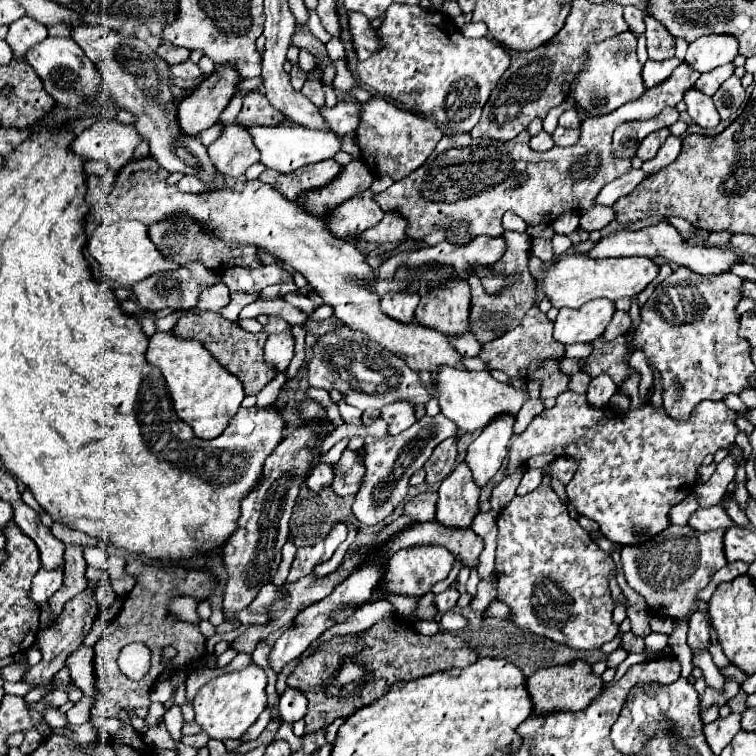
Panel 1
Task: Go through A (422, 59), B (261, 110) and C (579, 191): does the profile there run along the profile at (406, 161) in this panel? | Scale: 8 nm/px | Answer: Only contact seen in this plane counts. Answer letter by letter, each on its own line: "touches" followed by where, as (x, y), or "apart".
A: touches (404, 107)
B: apart
C: touches (424, 162)

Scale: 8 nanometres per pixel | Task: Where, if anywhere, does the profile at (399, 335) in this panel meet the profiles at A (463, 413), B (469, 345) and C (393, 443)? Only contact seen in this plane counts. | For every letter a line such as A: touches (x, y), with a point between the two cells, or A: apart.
A: touches (449, 366)
B: touches (454, 347)
C: apart

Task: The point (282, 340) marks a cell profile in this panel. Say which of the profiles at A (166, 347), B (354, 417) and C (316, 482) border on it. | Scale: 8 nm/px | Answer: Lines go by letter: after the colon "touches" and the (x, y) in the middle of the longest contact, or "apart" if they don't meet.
A: apart
B: apart
C: apart

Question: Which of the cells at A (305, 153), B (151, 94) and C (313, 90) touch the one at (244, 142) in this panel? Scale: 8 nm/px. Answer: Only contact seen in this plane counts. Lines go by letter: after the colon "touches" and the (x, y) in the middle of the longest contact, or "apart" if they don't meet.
A: touches (253, 144)
B: touches (211, 159)
C: apart

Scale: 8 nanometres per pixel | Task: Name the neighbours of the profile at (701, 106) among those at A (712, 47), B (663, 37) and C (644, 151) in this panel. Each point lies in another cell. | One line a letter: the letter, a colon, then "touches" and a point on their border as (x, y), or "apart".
A: apart
B: apart
C: apart

